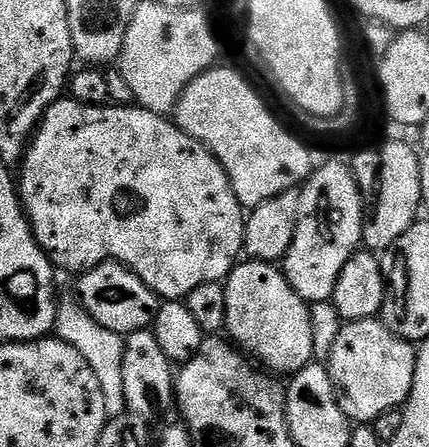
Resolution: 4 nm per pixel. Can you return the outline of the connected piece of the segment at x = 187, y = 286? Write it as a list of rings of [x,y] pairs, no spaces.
[[[59,99],[38,124],[36,132],[31,136],[26,147],[26,155],[20,162],[20,170],[16,184],[22,202],[22,208],[30,219],[30,226],[38,246],[45,251],[47,257],[59,270],[67,269],[73,275],[81,275],[87,269],[94,269],[105,261],[118,261],[133,271],[159,299],[166,301],[182,301],[198,287],[208,283],[222,283],[230,276],[235,265],[239,264],[246,247],[246,218],[244,206],[238,202],[230,186],[224,167],[217,161],[199,141],[192,139],[183,129],[179,129],[173,120],[153,113],[141,107],[116,105],[107,103],[101,105],[85,105],[73,99]]]

